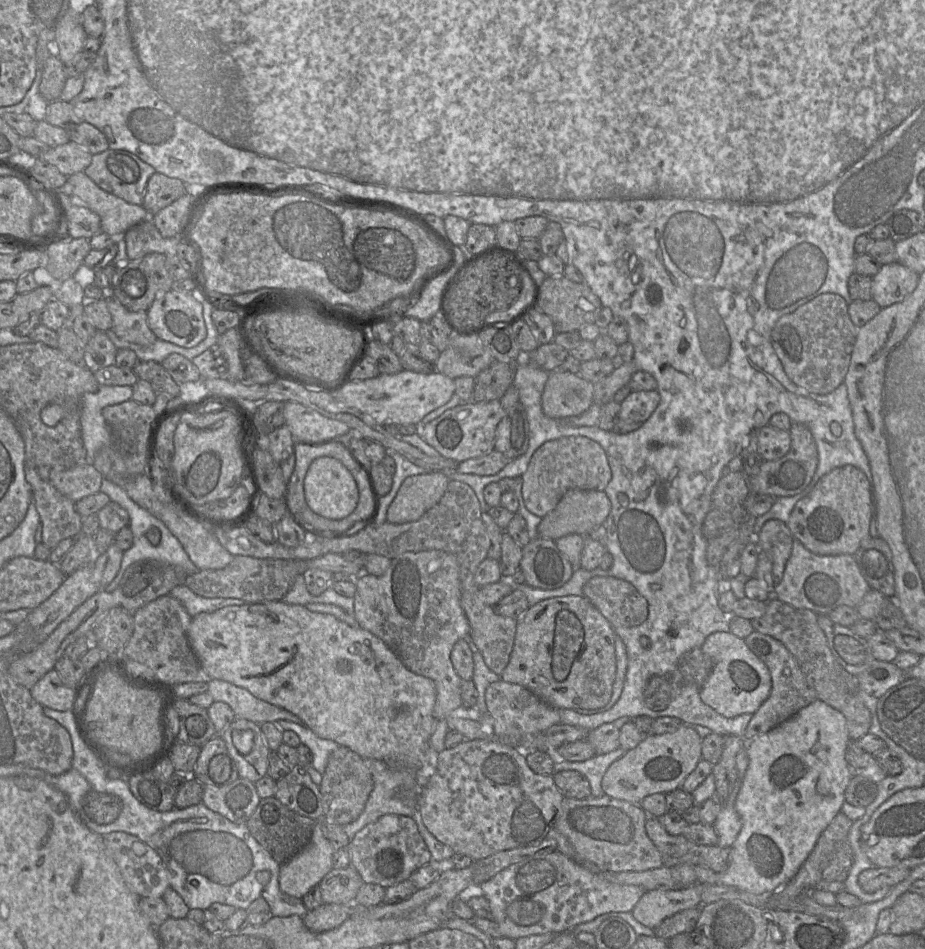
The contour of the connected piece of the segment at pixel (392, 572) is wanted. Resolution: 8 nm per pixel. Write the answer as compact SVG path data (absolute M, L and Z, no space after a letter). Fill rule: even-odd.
M440 550L405 552L398 557L391 559L389 568L381 576L370 575L366 571L363 571L361 574L359 574L358 577L355 578L355 586L356 593L354 596L354 617L357 621L358 626L380 638L410 671L415 674L427 677L434 682L436 687L436 702L433 711L436 722L441 718L445 718L445 716L452 710L462 707L461 684L463 680L456 673L451 662L450 655L452 648L457 641L461 639L469 639L470 624L461 606L460 571L455 556Z

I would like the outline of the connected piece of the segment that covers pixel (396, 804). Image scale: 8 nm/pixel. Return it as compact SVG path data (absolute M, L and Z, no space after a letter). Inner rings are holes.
M362 759L371 772L374 788L359 818L343 826L350 841L355 837L358 831L366 825L375 822L383 815L395 814L413 818L416 810L418 810L418 798L421 792L419 785L423 787L429 778L437 771L437 769L428 762L425 762L416 774L404 771L401 766L393 768L383 759ZM416 781L419 785L416 784Z

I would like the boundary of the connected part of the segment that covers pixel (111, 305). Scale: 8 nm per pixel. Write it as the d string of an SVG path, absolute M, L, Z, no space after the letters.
M115 296L103 298L112 317L111 330L119 338L144 347L152 345L157 340L148 327L145 311L129 311Z

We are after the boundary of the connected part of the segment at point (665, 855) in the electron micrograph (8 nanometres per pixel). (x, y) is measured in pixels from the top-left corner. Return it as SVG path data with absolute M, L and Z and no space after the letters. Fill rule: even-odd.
M648 816L645 829L649 839L661 853L663 865L668 868L691 864L720 874L729 864L729 848L697 845L683 835L671 835L656 817Z

